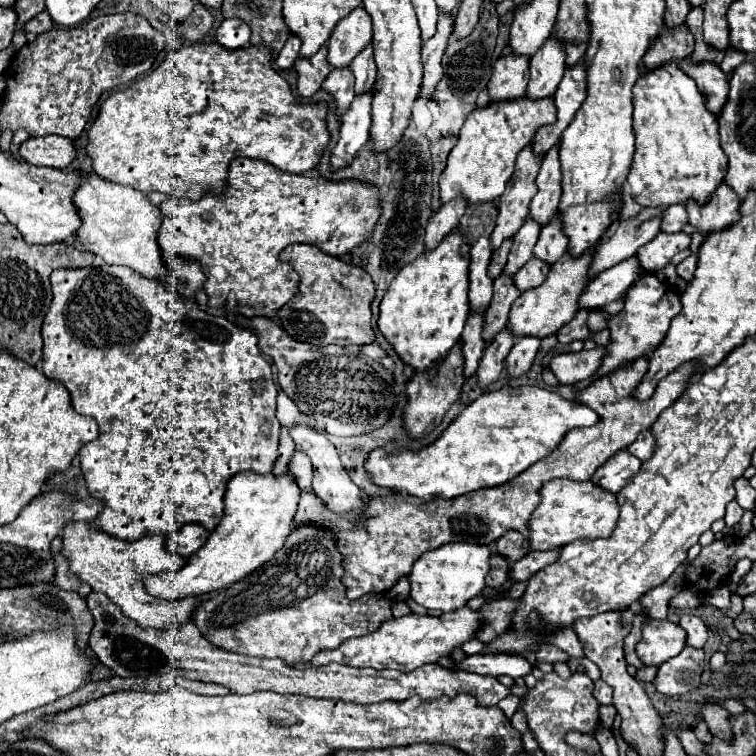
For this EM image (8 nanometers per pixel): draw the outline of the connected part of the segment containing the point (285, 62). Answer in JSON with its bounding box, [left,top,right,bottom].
[277,35,301,69]

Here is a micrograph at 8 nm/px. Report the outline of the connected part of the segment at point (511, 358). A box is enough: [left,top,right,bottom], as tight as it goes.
[507,335,541,377]

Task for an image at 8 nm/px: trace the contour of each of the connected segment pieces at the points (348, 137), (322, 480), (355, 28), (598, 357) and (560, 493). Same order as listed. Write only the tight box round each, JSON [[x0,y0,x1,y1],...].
[[331,91,373,169],[289,425,367,513],[329,7,371,67],[549,345,605,385],[509,479,619,581]]

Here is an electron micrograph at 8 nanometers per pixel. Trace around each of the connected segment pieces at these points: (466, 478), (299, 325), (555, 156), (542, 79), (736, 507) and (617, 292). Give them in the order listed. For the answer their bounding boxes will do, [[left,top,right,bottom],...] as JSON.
[[365,385,597,501],[277,243,375,347],[529,143,563,225],[527,33,565,97],[725,501,743,527],[581,255,641,309]]

